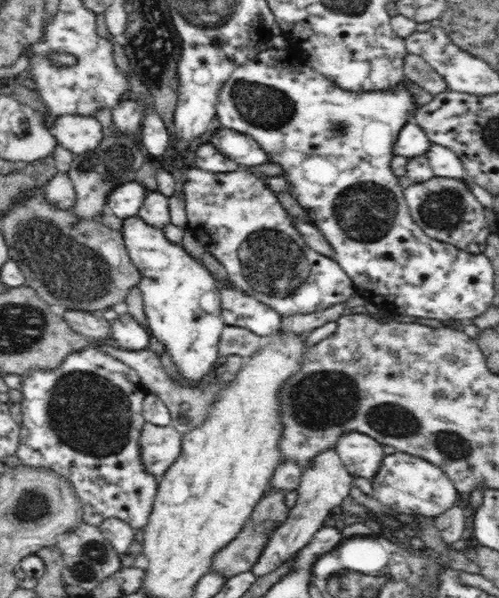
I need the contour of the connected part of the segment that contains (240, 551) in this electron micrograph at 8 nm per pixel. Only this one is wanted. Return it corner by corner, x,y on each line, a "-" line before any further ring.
270,491
270,494
262,497
260,502
253,508
248,522
245,523
237,537
214,554
210,564
210,571
220,573
227,579
235,574
250,572
269,541
273,533
272,530
275,530
287,519
290,507
286,506
284,499
285,494
282,491

